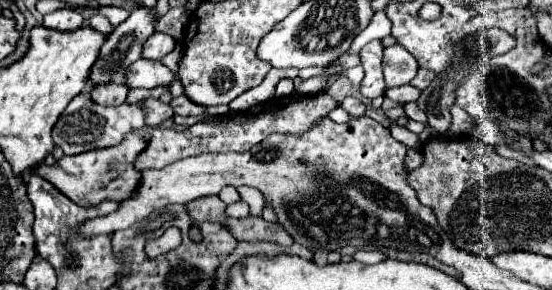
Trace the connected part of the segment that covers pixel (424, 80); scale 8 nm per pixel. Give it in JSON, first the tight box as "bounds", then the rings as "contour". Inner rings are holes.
{"bounds":[411,68,435,88],"contour":[[[421,68],[421,70],[417,72],[417,76],[411,80],[411,84],[417,86],[417,88],[427,88],[427,86],[433,82],[433,78],[435,78],[435,72],[429,72],[429,70]]]}

